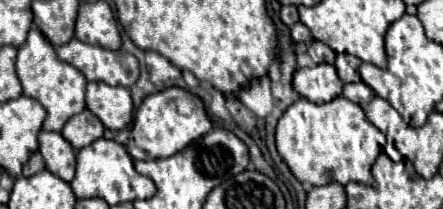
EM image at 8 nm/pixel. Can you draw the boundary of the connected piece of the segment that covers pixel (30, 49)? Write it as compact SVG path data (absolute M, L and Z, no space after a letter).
M33 26L29 30L27 42L17 50L17 76L23 86L23 94L37 100L45 110L47 118L43 122L45 132L61 132L65 122L85 110L85 76L73 68L71 64L65 64L57 58L55 48L43 38L41 30Z

